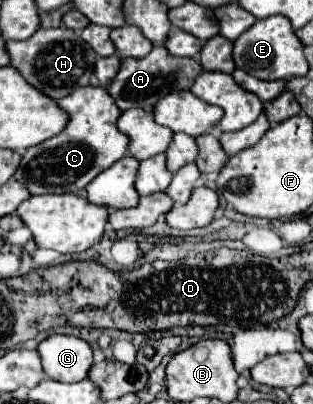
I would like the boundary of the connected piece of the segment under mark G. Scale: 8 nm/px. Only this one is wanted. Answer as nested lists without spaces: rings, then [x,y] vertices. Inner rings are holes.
[[[51,335],[37,347],[45,373],[55,381],[83,381],[93,365],[93,349],[73,335]]]

